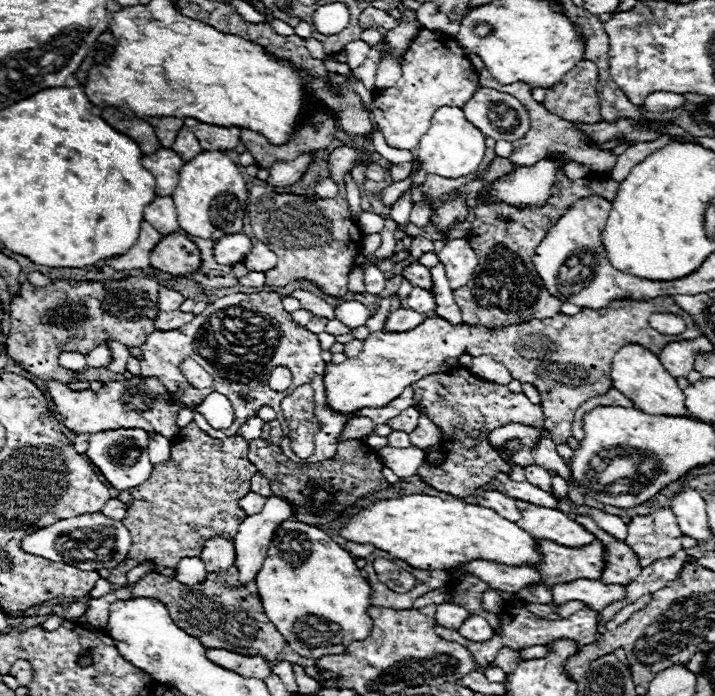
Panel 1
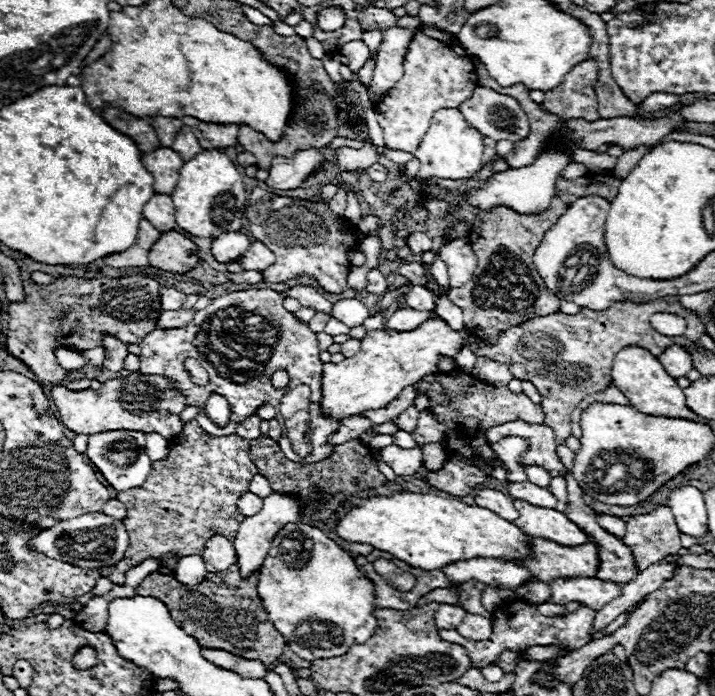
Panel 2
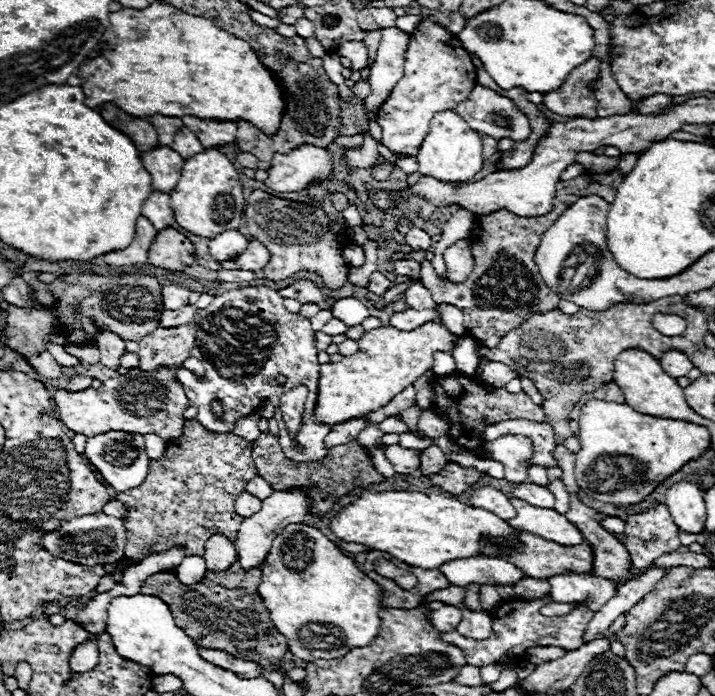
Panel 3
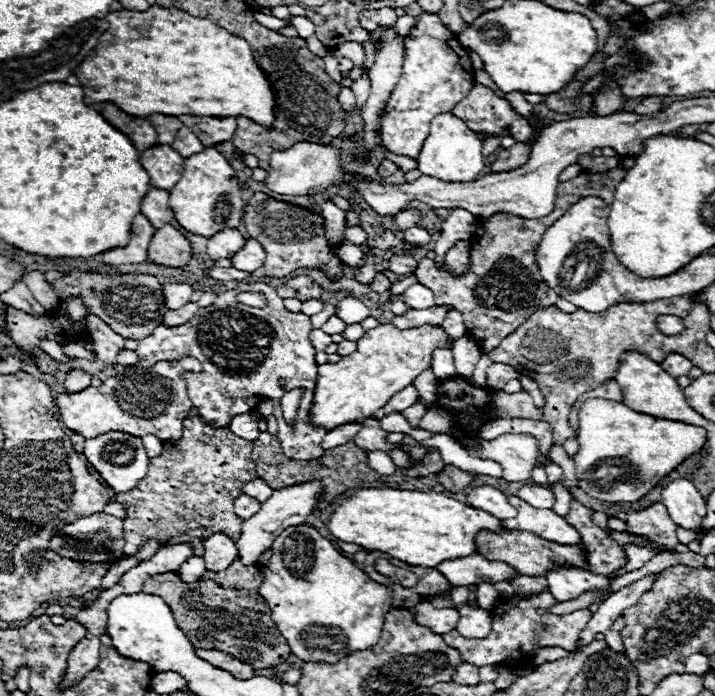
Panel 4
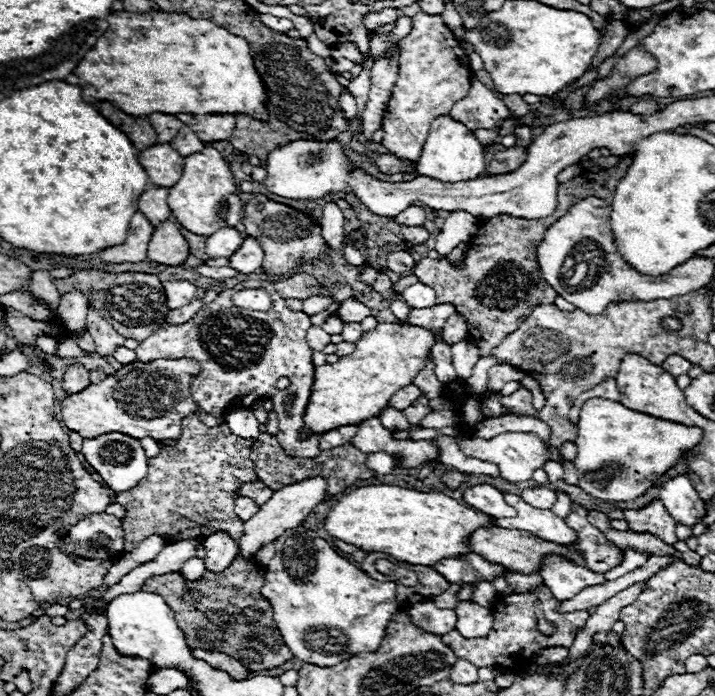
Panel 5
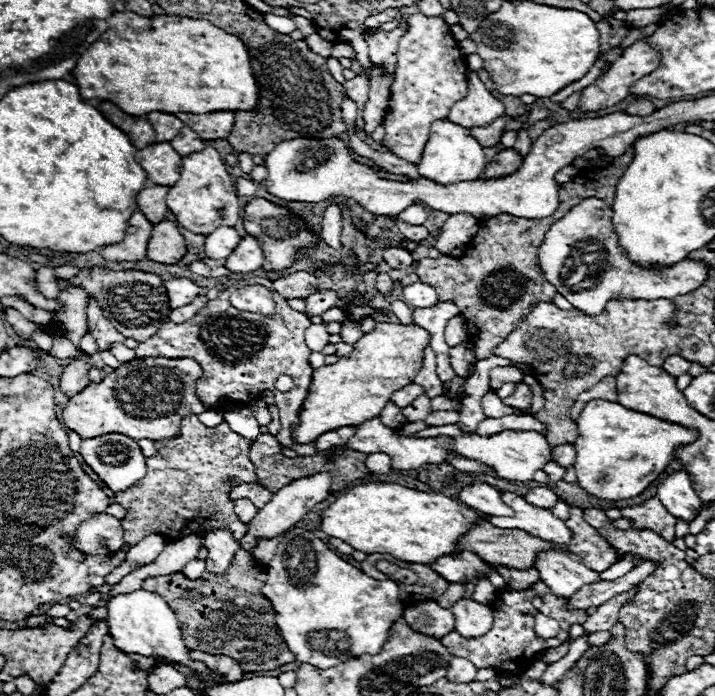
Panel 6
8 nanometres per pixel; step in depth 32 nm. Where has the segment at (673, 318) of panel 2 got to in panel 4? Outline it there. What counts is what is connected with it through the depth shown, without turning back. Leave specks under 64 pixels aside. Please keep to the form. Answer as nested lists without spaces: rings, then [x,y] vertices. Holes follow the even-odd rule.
[[[662,316],[662,318],[656,318],[656,326],[658,326],[664,334],[680,334],[680,332],[684,330],[682,318],[674,318],[674,316]]]

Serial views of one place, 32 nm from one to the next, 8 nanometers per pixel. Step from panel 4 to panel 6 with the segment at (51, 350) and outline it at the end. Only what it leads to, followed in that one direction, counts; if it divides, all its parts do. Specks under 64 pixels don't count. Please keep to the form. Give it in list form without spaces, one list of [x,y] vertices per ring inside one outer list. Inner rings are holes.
[[[40,330],[33,332],[32,341],[43,351],[49,351],[53,346],[53,337]]]

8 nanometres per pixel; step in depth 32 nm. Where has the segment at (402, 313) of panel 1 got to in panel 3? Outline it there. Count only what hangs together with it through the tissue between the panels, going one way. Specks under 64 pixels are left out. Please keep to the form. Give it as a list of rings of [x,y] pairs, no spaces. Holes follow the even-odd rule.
[[[436,308],[432,310],[404,310],[404,312],[394,312],[388,326],[394,326],[398,330],[412,330],[412,328],[418,328],[422,326],[424,322],[430,322],[430,320],[442,320],[440,314],[436,312]]]

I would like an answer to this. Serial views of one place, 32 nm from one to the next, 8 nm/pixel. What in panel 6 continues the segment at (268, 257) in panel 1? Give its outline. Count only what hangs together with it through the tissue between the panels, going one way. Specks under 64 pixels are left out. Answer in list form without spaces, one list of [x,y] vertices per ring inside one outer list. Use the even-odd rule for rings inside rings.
[[[244,236],[234,254],[226,258],[226,268],[230,268],[232,272],[254,272],[262,268],[262,262],[264,262],[264,252],[258,246],[256,238]]]

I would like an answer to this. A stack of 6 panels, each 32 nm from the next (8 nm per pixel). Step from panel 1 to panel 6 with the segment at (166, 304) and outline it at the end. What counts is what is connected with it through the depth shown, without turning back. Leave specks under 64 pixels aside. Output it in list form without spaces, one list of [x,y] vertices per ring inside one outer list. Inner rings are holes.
[[[176,278],[176,280],[168,280],[164,282],[166,292],[168,292],[168,302],[170,308],[178,308],[178,306],[186,306],[190,304],[196,296],[198,296],[198,286],[188,280],[188,278]]]

